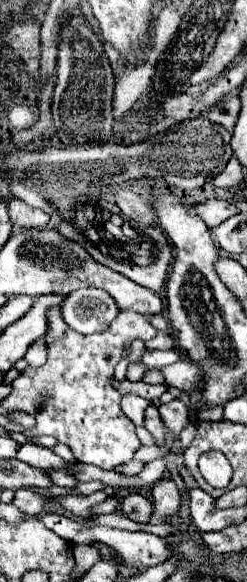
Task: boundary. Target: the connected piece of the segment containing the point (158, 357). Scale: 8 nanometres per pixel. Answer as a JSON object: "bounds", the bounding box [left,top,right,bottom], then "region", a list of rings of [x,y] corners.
{"bounds":[142,349,182,369],"region":[[[170,349],[170,351],[146,351],[142,357],[142,363],[150,369],[160,369],[166,365],[172,365],[176,361],[182,359],[182,353],[178,349]]]}

